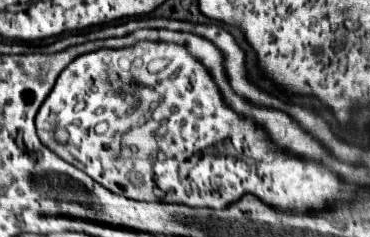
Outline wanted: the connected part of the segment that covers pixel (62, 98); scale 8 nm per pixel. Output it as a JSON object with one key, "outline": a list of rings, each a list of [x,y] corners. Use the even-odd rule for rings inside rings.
{"outline":[[[145,41],[129,49],[99,49],[77,57],[61,71],[53,91],[43,101],[35,117],[35,127],[41,143],[55,151],[63,161],[79,167],[87,175],[95,177],[95,181],[103,187],[127,195],[129,199],[161,199],[165,203],[223,209],[241,195],[253,193],[279,209],[322,211],[325,207],[339,203],[341,199],[349,199],[353,193],[323,165],[297,159],[295,155],[275,149],[263,129],[259,129],[251,119],[233,113],[223,103],[221,95],[217,95],[217,85],[207,75],[207,69],[197,63],[197,59],[185,47],[171,43]],[[153,61],[163,61],[163,67],[159,71],[149,71],[149,63]],[[147,121],[153,123],[151,137],[159,147],[151,151],[151,147],[133,145],[133,149],[125,153],[125,133],[145,125]],[[57,127],[65,127],[69,131],[69,141],[65,145],[55,141],[53,133]]]}

